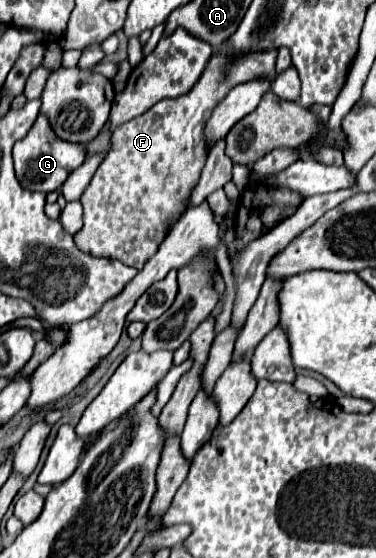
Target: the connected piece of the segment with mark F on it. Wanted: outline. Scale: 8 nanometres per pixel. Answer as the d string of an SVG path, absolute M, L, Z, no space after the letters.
M276 50L246 52L240 56L232 56L232 60L216 52L210 58L200 80L194 84L194 88L190 88L190 92L178 98L164 98L136 120L118 126L112 132L110 148L102 164L98 166L92 182L88 184L88 188L80 198L84 206L84 226L74 234L74 244L86 254L100 258L114 258L142 270L148 258L156 254L160 242L166 238L174 218L182 214L182 210L186 210L188 194L192 194L192 188L200 178L200 172L208 156L208 140L204 140L204 120L208 120L216 102L220 102L238 82L248 82L258 76L274 80L276 76L274 62L276 62Z

